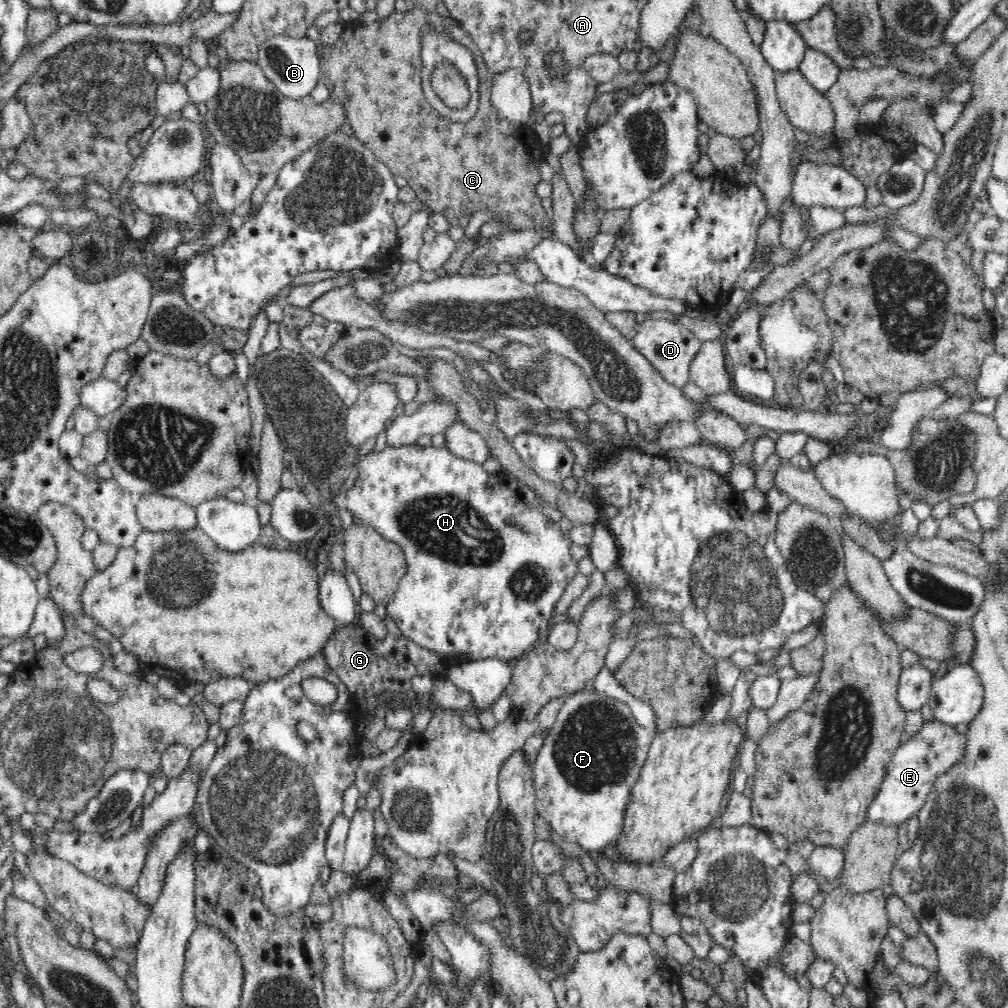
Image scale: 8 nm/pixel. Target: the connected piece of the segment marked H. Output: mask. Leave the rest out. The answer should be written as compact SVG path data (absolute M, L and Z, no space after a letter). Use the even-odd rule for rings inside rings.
M416 442L400 448L390 448L390 446L387 444L386 448L384 448L384 450L380 450L380 452L374 452L374 450L372 450L372 452L366 454L366 456L360 456L358 460L356 459L353 462L353 469L355 470L355 474L358 474L355 475L354 486L351 489L347 489L341 485L340 490L336 494L330 496L330 501L336 504L340 510L351 511L353 515L362 519L361 524L369 525L370 527L374 528L376 532L382 535L382 537L388 538L388 541L396 542L396 544L400 545L400 548L403 549L403 553L407 562L407 571L406 574L404 574L404 576L399 580L394 596L391 598L390 602L386 604L388 616L390 616L390 618L396 622L403 636L409 638L418 646L439 654L441 658L452 658L452 656L458 656L458 660L462 658L464 662L480 660L482 658L497 658L498 660L506 661L515 660L518 658L518 656L520 656L520 654L524 654L524 652L528 651L528 648L531 648L532 644L535 644L540 639L546 638L551 628L552 622L556 620L554 614L552 614L552 612L554 612L554 606L556 606L556 602L560 600L564 590L566 590L568 584L571 583L571 580L574 579L578 573L576 569L577 562L572 559L572 554L570 554L571 542L568 540L568 537L564 535L560 525L549 520L546 515L542 514L540 509L537 509L536 507L530 508L530 506L527 506L524 503L524 500L520 498L520 492L512 491L512 489L516 490L516 487L512 487L512 485L510 488L508 487L508 476L504 476L503 473L493 475L492 472L485 472L482 465L474 463L470 460L466 460L464 458L459 458L446 447L435 448L433 445L419 446Z

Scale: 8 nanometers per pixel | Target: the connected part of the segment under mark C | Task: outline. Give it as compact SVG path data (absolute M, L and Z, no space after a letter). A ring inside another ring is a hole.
M415 6L408 11L394 10L388 18L364 25L364 20L374 20L372 14L360 15L354 22L345 24L342 34L333 46L323 44L320 60L320 80L325 84L332 101L344 107L346 120L354 130L353 135L362 141L375 156L388 165L393 175L402 176L424 202L425 208L433 212L444 212L456 208L462 215L471 215L476 210L490 210L496 221L509 222L517 230L528 228L553 228L553 220L542 207L542 201L535 194L540 177L540 163L545 153L536 133L528 124L509 123L491 103L493 73L488 70L478 46L472 41L458 21L452 17L440 17L435 10L424 11ZM447 30L455 42L466 46L478 69L479 102L476 114L468 122L449 121L433 109L423 95L421 88L422 31Z

